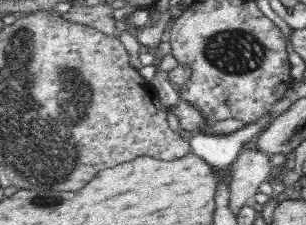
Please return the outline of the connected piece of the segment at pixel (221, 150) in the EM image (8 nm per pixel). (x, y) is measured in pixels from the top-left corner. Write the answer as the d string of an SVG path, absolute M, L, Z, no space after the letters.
M265 113L254 123L224 135L193 133L188 139L192 152L203 158L215 173L225 171L237 159L241 146L249 140L253 142L270 125L272 119L269 116L270 113Z

